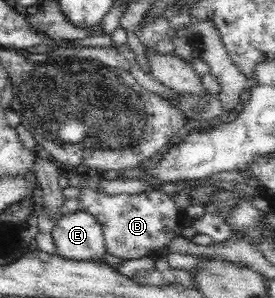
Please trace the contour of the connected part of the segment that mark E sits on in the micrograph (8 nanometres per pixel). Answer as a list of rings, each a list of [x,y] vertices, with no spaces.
[[[77,210],[63,214],[50,234],[55,243],[55,255],[64,260],[98,261],[106,252],[100,224],[88,212]]]

